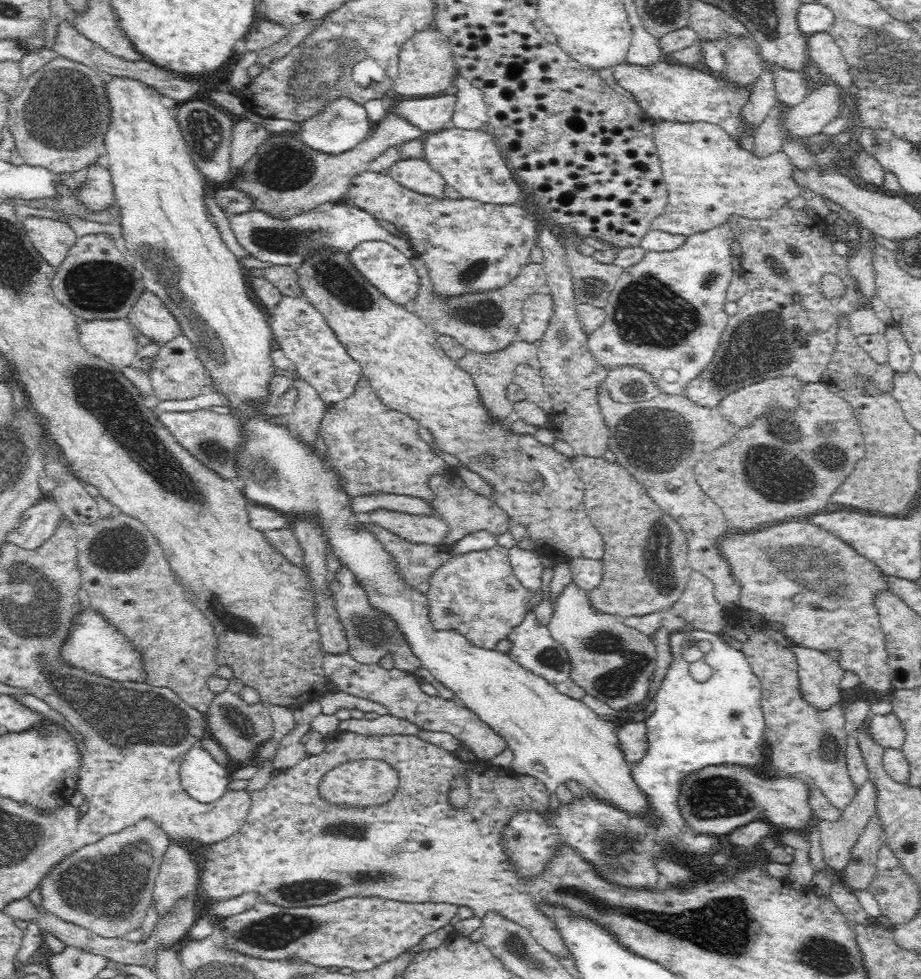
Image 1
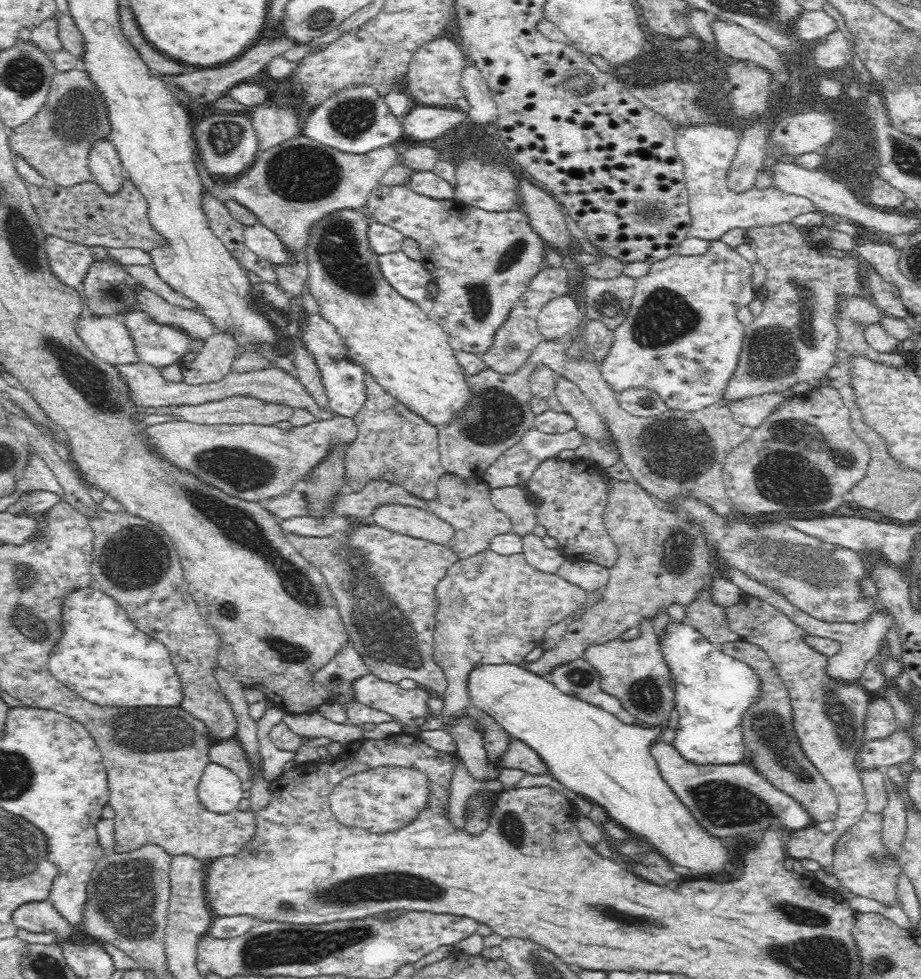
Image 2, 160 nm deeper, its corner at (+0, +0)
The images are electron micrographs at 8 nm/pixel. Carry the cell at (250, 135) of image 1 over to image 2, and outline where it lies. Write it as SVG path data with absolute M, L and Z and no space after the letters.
M264 102L249 111L249 121L258 151L302 134L296 108L276 108Z

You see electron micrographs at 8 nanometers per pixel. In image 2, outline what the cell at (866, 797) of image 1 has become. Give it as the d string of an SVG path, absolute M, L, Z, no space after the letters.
M866 810L860 820L834 842L834 860L831 875L846 887L851 895L858 895L878 900L884 904L896 904L895 886L898 874L902 873L894 858L887 858L883 850L879 832L881 829L881 813Z

